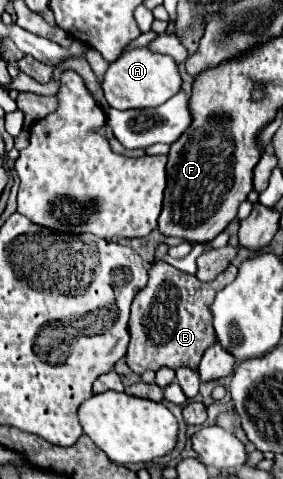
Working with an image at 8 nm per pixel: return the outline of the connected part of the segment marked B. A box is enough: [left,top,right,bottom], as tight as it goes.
[126,243,238,375]

